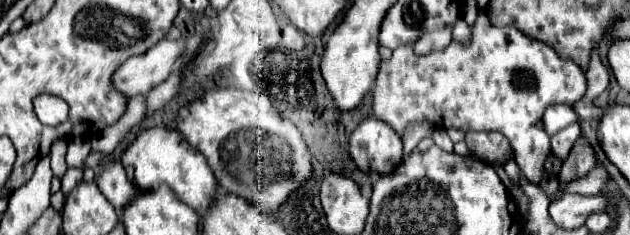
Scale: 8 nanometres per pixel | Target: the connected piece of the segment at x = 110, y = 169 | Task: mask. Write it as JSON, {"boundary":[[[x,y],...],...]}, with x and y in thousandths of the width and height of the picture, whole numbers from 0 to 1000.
{"boundary":[[[170,681],[157,706],[157,732],[151,749],[151,774],[157,809],[167,826],[167,843],[183,877],[186,911],[205,868],[211,826],[217,826],[214,791],[198,749],[198,723],[189,681]]]}

